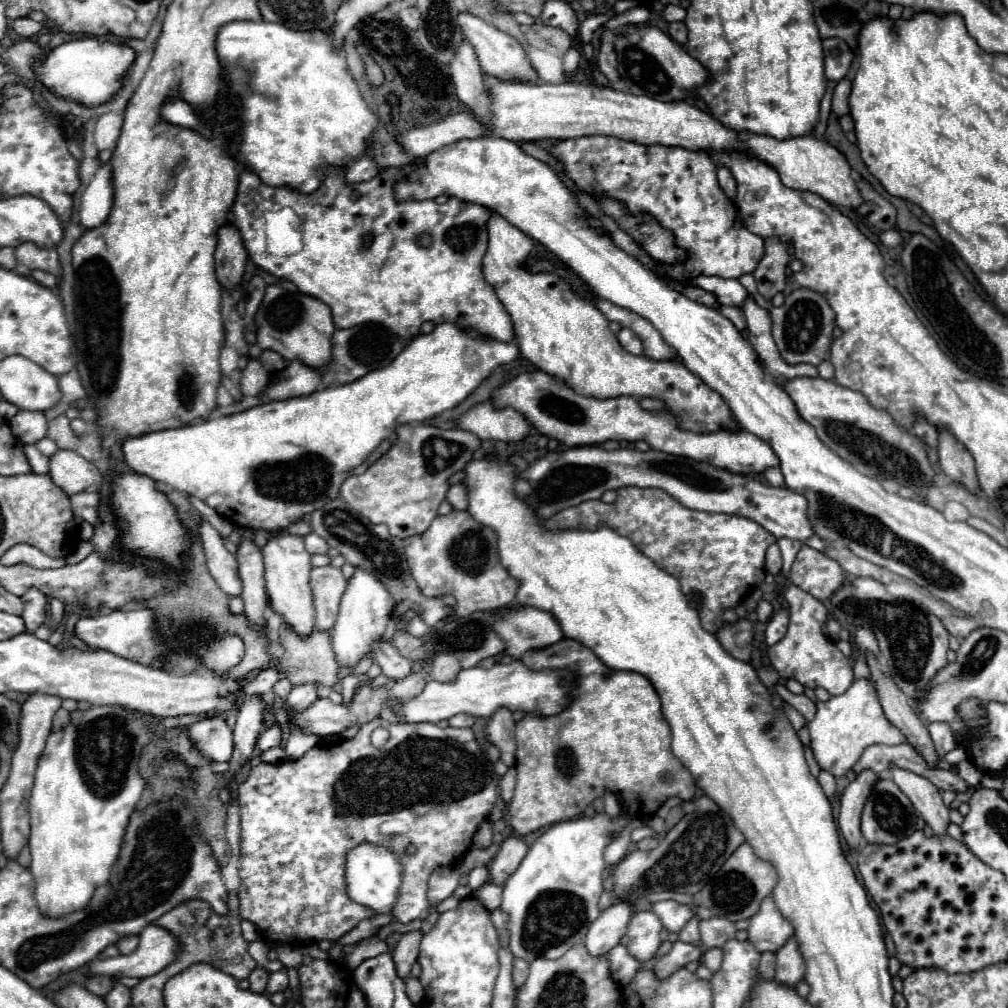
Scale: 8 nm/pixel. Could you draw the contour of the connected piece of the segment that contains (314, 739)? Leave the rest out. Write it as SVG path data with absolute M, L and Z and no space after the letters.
M292 726L290 738L288 738L286 748L284 748L286 758L288 758L288 760L298 760L298 758L304 756L310 748L314 748L318 742L320 742L318 736L304 736L296 726Z

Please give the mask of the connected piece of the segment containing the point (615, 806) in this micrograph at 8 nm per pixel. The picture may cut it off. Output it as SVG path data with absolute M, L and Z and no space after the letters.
M605 791L602 799L606 814L608 814L608 816L610 816L611 818L617 816L621 810L621 805L616 794L610 791Z

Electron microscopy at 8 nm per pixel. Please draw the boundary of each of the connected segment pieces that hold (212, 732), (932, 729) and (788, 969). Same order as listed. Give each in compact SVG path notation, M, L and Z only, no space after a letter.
M206 718L190 726L178 726L186 732L192 746L206 758L216 762L228 762L232 754L232 730L222 718Z
M936 722L936 724L928 724L926 728L930 732L930 738L932 738L932 742L934 742L940 758L958 744L958 736L952 736L952 730L948 728L948 724Z
M788 938L786 944L782 948L778 948L776 952L776 976L774 980L786 986L796 986L802 978L804 978L804 958L800 952L800 946L796 942L796 938Z

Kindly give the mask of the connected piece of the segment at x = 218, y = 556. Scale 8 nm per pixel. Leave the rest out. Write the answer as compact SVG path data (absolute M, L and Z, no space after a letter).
M204 518L198 520L198 538L202 540L206 566L214 576L214 580L218 582L218 586L228 596L238 596L242 592L242 580L238 574L236 556L226 550L218 530L212 528L212 524Z

